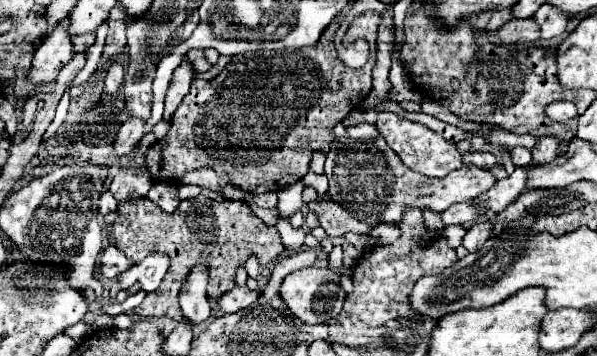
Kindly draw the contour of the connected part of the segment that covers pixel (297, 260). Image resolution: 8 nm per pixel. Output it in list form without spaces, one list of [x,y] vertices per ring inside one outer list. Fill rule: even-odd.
[[[303,250],[303,252],[289,252],[289,254],[285,254],[285,256],[277,262],[277,266],[275,266],[275,270],[273,270],[273,274],[271,274],[271,278],[269,278],[269,282],[267,282],[265,288],[275,290],[277,296],[279,296],[279,286],[281,286],[283,278],[285,278],[287,274],[295,272],[295,270],[313,266],[313,264],[315,264],[315,258],[317,258],[317,254],[315,254],[313,250]]]

